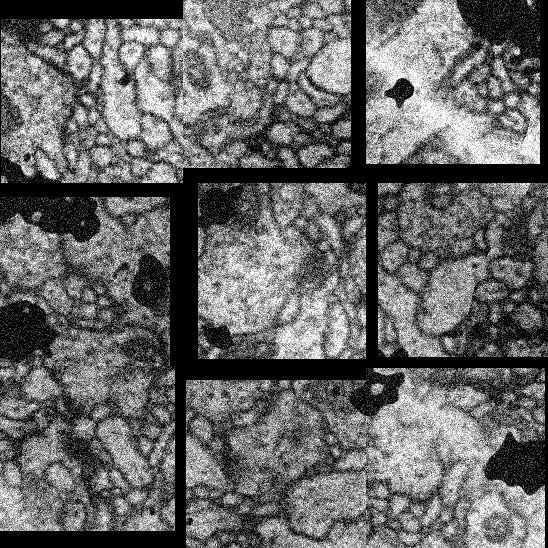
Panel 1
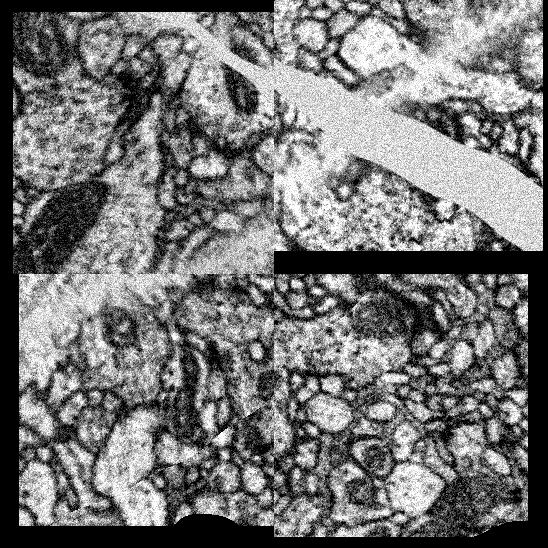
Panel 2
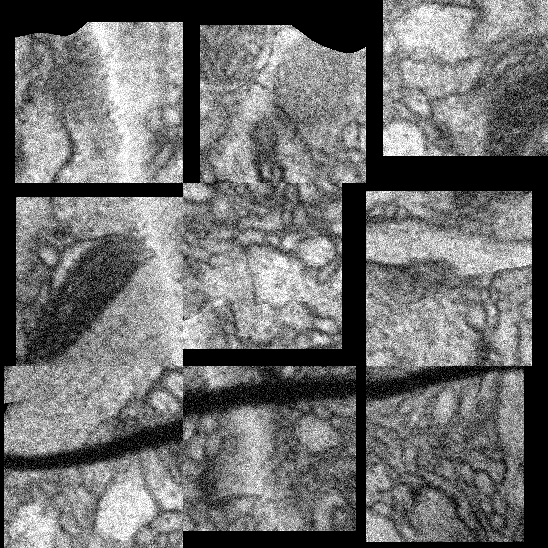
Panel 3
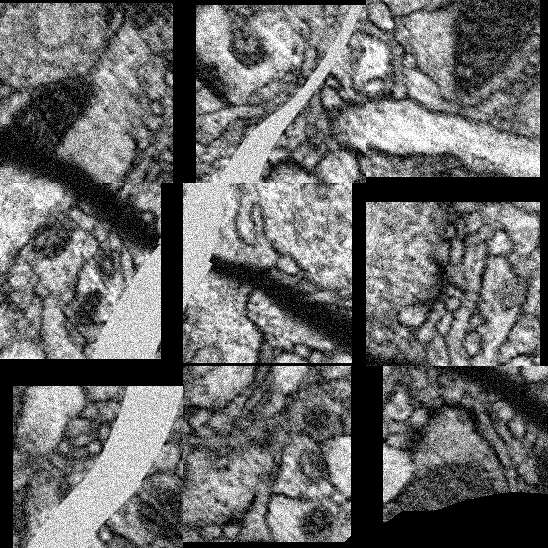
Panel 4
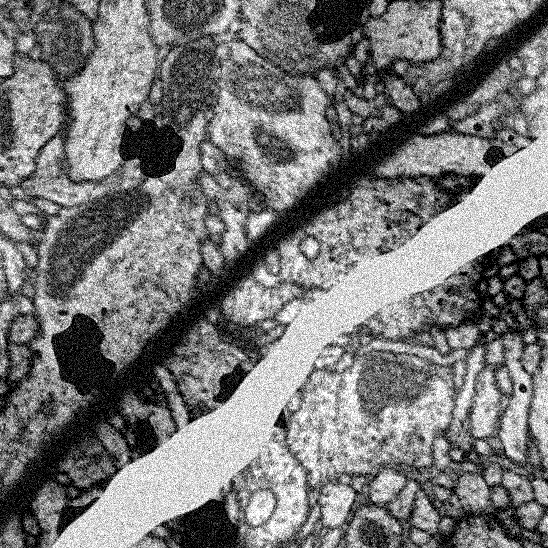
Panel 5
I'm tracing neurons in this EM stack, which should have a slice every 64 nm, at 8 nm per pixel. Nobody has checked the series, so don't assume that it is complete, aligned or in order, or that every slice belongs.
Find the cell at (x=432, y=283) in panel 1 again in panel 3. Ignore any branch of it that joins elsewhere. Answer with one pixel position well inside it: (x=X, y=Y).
(x=127, y=505)

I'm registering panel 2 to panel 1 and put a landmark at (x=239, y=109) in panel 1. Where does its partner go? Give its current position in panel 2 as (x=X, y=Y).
(x=268, y=163)

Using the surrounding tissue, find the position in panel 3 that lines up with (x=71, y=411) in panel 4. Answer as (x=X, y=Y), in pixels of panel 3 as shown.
(x=141, y=522)

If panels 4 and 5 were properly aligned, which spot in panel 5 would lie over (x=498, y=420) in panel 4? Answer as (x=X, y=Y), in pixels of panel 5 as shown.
(x=526, y=524)

